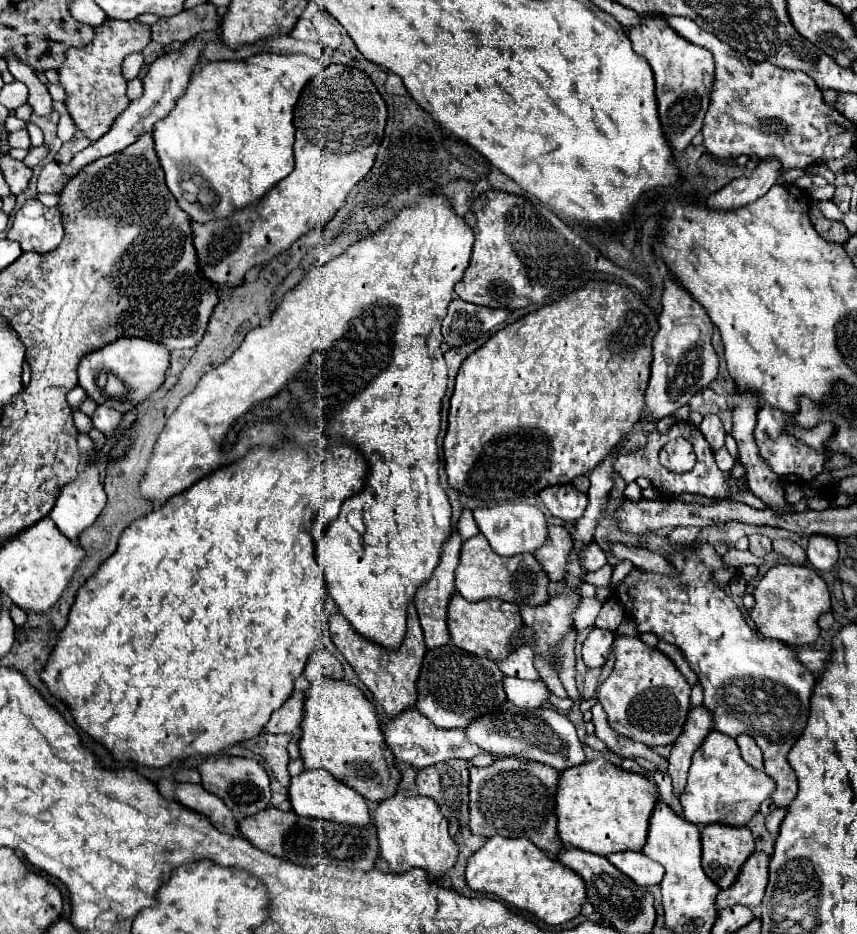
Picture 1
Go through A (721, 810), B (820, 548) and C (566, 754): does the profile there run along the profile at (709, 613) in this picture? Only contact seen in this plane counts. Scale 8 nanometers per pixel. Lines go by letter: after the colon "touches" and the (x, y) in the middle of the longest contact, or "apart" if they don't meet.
A: touches (773, 782)
B: apart
C: apart

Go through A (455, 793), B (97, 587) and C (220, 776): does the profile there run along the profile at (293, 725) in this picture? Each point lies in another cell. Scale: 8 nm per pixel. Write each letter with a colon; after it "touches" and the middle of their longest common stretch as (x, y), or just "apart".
A: apart
B: touches (277, 709)
C: apart

